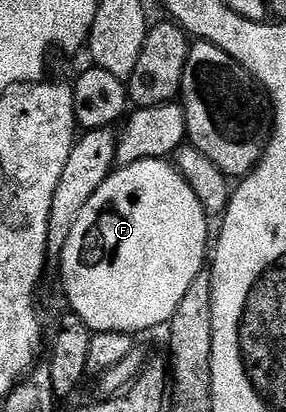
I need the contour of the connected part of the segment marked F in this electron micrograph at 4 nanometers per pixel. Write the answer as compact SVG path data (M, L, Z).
M169 159L121 165L111 172L104 186L92 194L88 206L80 210L80 218L76 218L76 226L72 226L72 238L62 251L62 288L70 303L69 311L84 318L93 333L139 334L161 324L162 327L169 325L180 306L180 298L188 294L188 286L192 286L207 267L212 228L210 232L206 223L208 217L200 198L192 194L192 186L188 186Z

